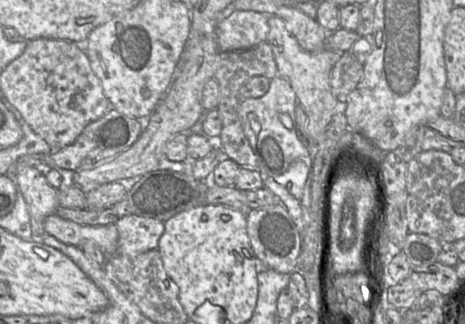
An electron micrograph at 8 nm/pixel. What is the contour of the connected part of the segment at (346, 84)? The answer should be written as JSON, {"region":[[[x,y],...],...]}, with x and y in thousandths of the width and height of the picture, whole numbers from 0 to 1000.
{"region":[[[748,157],[733,170],[710,219],[710,265],[731,315],[744,315],[748,293],[768,269],[781,235],[781,198]]]}

